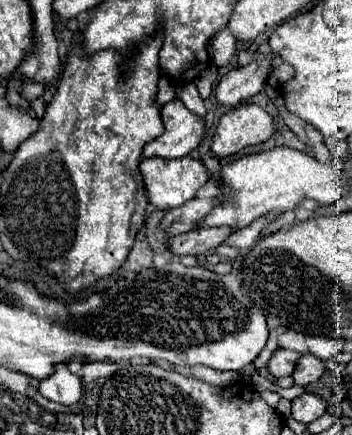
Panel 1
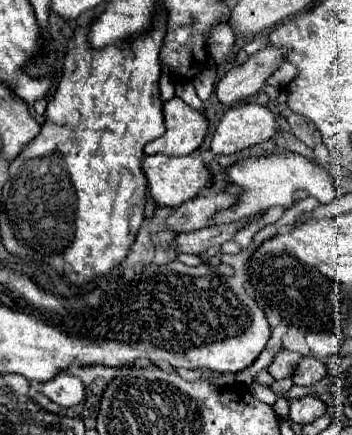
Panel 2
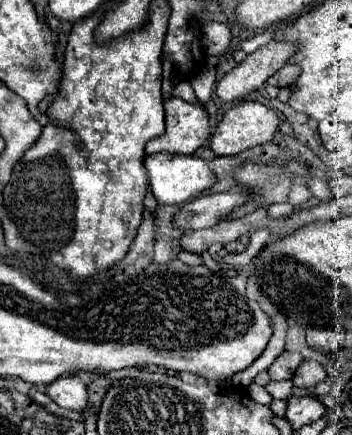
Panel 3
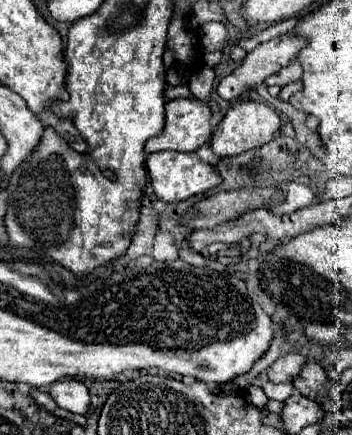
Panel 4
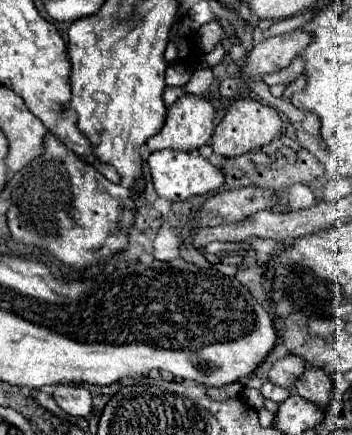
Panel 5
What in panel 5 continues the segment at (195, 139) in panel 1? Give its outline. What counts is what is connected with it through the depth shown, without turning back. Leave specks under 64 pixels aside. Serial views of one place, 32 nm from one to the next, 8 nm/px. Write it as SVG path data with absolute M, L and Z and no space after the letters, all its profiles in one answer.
M186 94L178 98L166 112L162 130L148 138L150 152L156 150L198 150L214 132L214 108L206 98Z

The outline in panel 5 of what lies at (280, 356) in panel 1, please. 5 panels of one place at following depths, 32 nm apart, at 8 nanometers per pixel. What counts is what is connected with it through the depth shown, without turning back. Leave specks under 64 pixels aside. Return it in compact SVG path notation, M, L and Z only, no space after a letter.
M286 354L284 358L278 358L272 368L268 370L268 378L272 384L278 386L294 386L300 372L304 372L306 360L296 354Z

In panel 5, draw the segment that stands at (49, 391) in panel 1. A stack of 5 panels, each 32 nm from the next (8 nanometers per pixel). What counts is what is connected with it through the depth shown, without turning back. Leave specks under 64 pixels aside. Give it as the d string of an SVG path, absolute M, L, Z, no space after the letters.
M56 384L52 398L56 404L72 416L88 416L92 408L92 396L84 384Z

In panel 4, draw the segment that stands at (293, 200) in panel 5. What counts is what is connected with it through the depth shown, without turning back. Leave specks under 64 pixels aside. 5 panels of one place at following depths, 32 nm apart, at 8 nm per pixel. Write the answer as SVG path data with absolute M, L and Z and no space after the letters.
M292 182L288 186L288 196L281 204L276 204L269 208L269 211L275 215L292 214L296 212L298 208L304 208L308 204L312 204L314 200L314 194L312 190L306 186L306 184L300 184L300 182Z

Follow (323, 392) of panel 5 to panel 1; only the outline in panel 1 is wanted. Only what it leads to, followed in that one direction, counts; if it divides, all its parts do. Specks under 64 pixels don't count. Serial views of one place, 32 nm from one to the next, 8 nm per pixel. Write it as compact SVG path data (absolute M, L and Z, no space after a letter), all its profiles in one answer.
M308 352L308 354L302 354L302 358L298 360L292 376L294 376L298 386L304 386L304 384L316 382L322 374L324 374L324 362Z

